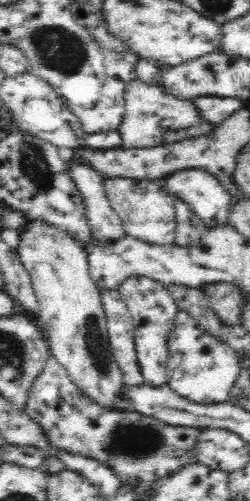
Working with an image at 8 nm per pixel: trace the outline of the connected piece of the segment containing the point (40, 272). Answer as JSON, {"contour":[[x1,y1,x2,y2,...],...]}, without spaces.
{"contour":[[30,219,26,230,19,235,19,238,20,243,16,251,30,275,38,303,36,324,43,331,50,346,51,355,54,355,54,358,66,370,70,379,74,380,74,385,84,395,94,400,94,403,109,410,125,411,125,408,121,409,118,404,123,404,123,391,126,385,110,348,107,318,100,296,101,289,96,286,88,272,87,253,68,232,52,224,46,224,43,220]]}

